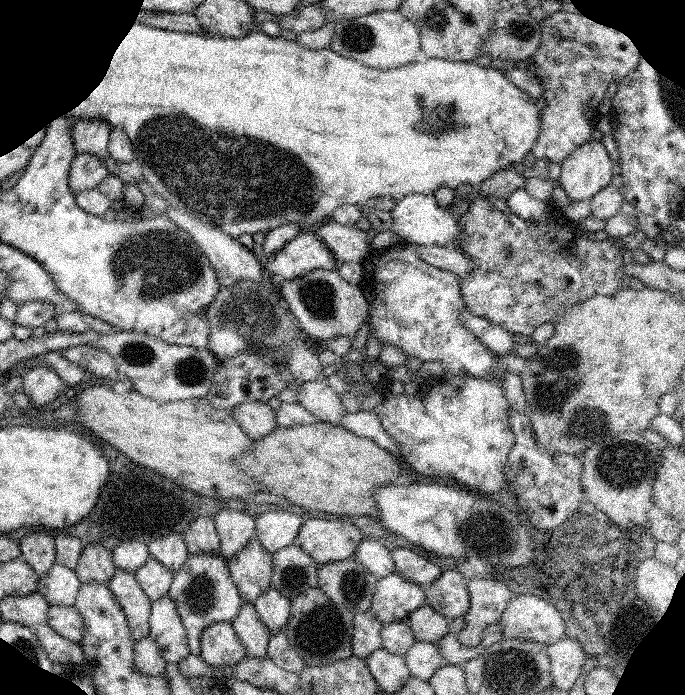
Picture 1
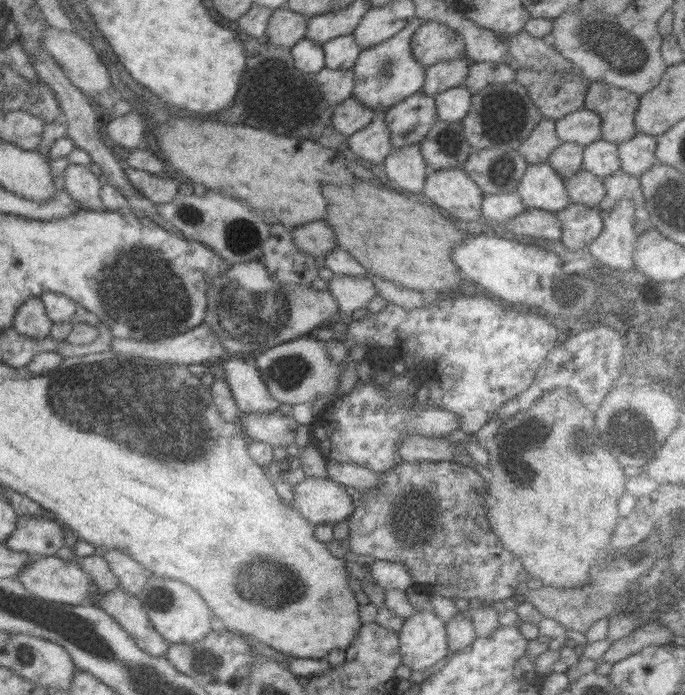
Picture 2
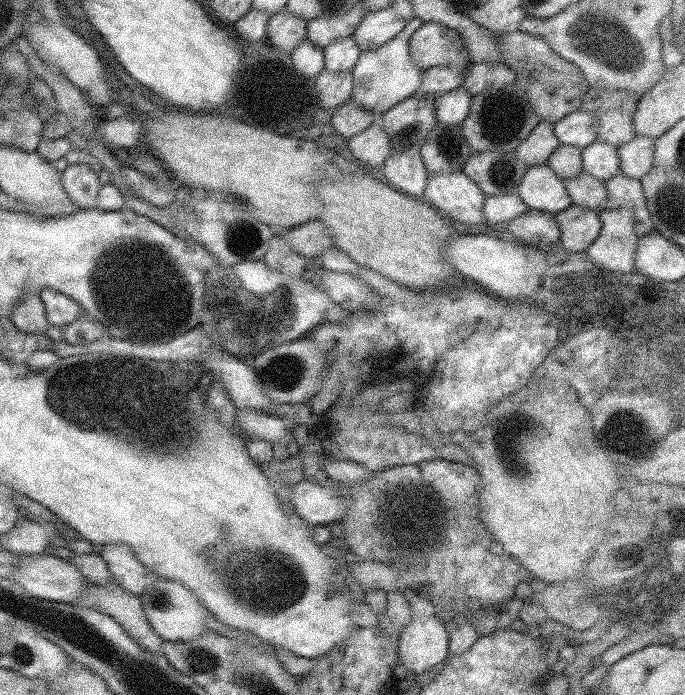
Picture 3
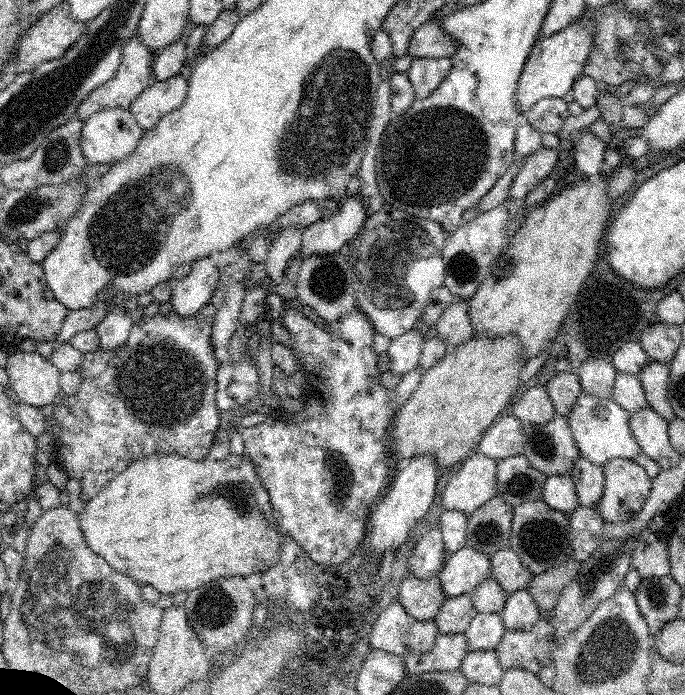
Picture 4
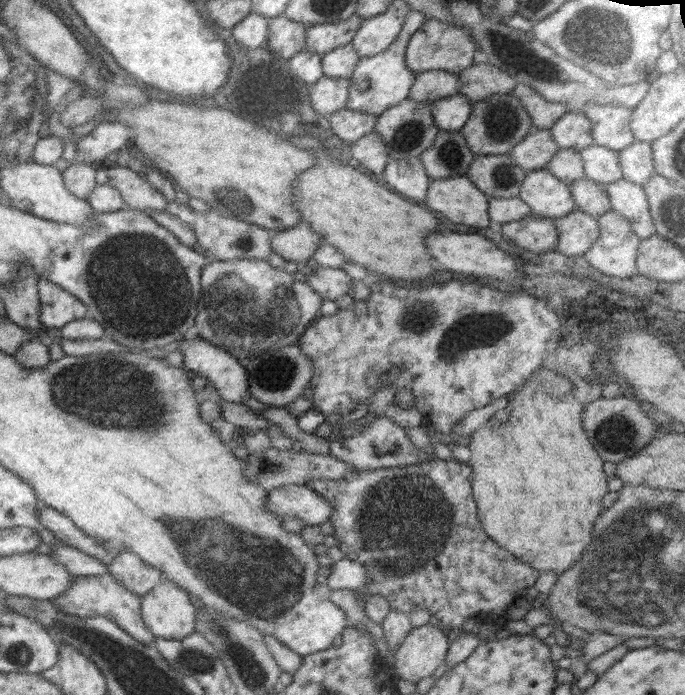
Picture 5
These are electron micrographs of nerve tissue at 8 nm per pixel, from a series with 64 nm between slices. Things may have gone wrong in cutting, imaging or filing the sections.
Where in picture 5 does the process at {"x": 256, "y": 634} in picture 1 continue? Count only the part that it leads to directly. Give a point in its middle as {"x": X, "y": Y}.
{"x": 430, "y": 87}

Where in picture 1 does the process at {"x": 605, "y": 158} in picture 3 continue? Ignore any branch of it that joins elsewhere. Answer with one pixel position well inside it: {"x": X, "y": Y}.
{"x": 423, "y": 659}

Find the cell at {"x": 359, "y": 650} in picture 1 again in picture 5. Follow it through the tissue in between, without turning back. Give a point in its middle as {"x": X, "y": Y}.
{"x": 533, "y": 153}

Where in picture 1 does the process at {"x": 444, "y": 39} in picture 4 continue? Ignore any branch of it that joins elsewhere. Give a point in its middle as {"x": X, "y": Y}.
{"x": 86, "y": 170}

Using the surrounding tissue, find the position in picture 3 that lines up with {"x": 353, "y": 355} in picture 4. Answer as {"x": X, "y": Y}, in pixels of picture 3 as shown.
{"x": 348, "y": 336}

